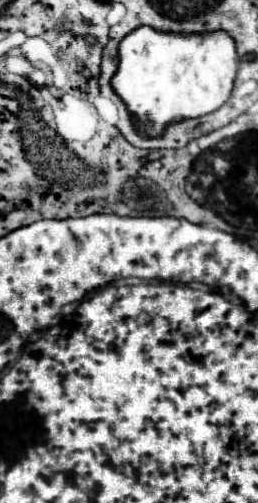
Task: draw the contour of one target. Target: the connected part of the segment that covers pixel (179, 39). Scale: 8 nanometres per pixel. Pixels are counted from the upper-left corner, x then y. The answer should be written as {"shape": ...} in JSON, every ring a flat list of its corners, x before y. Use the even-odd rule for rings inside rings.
{"shape":[[140,26,120,42,118,54,120,64,112,88,148,136,162,134,170,122,218,110,230,98,238,72,236,42,224,30,188,34]]}

